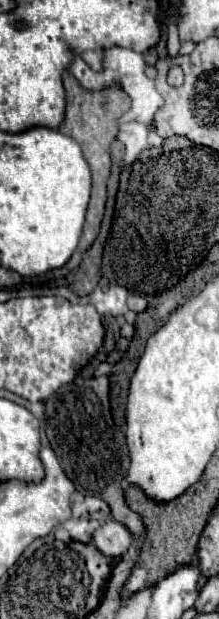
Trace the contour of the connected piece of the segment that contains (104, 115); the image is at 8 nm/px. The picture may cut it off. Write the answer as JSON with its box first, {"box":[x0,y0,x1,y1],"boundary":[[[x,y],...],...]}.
{"box":[59,71,131,275],"boundary":[[[65,71],[63,73],[63,85],[67,91],[67,111],[65,111],[65,119],[59,125],[59,131],[63,131],[63,135],[71,135],[83,151],[83,157],[87,159],[91,173],[93,173],[93,191],[91,191],[91,201],[89,201],[89,209],[87,209],[87,221],[85,221],[85,229],[79,241],[77,251],[73,253],[73,257],[67,261],[67,265],[63,267],[63,275],[67,275],[67,271],[73,271],[79,263],[81,263],[81,255],[91,247],[91,243],[95,241],[95,235],[99,233],[99,223],[103,219],[103,211],[105,211],[105,201],[107,201],[107,177],[111,171],[111,159],[109,159],[109,145],[111,141],[117,137],[119,133],[119,117],[123,115],[123,109],[131,105],[131,99],[119,91],[117,87],[105,89],[105,91],[85,91],[81,89],[81,85],[75,81],[75,77]]]}

